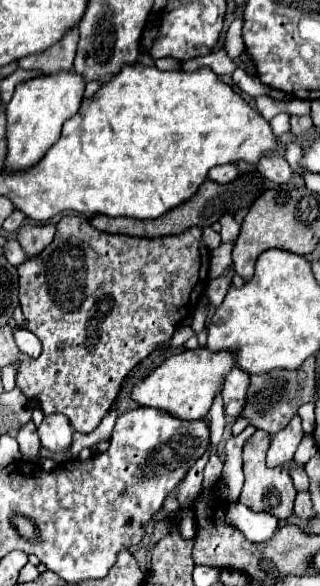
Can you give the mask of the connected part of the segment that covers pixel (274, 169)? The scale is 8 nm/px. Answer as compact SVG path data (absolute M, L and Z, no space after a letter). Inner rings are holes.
M264 155L260 157L256 169L266 177L270 179L272 183L278 183L278 185L284 185L290 181L292 177L292 169L288 165L288 161L280 155Z

